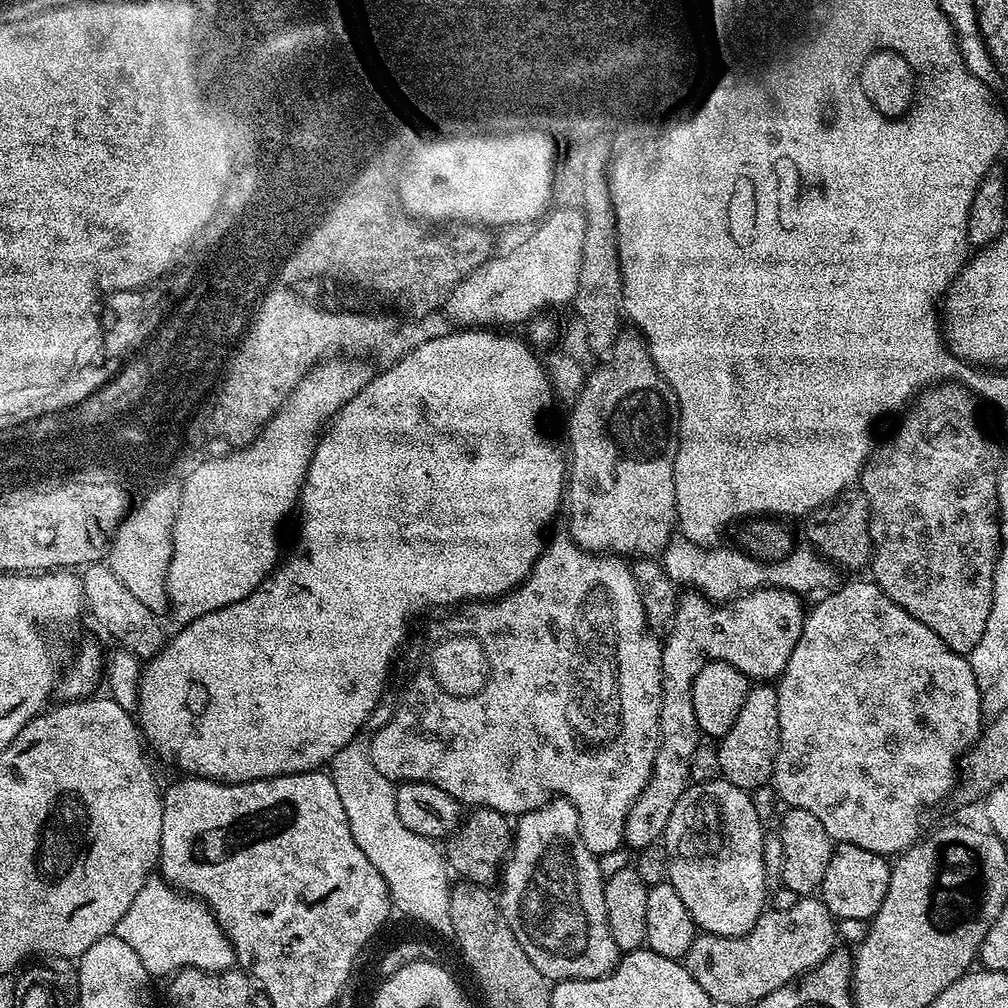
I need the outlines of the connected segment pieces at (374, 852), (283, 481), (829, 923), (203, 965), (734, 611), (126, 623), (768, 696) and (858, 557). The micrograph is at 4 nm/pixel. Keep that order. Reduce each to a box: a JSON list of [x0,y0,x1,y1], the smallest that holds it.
[[328,732,452,935],[166,358,370,626],[686,894,837,1006],[115,874,236,977],[624,587,806,850],[82,562,166,662],[718,687,779,790],[803,486,872,569]]

